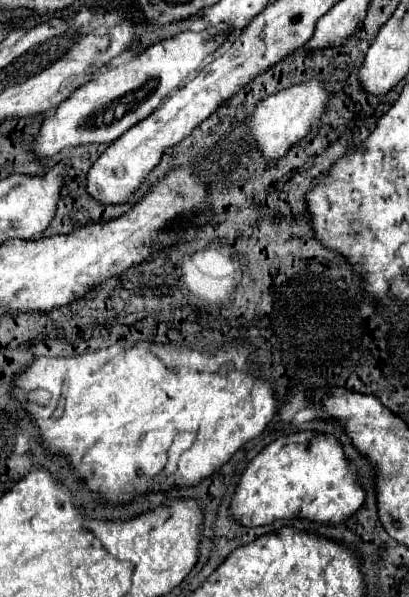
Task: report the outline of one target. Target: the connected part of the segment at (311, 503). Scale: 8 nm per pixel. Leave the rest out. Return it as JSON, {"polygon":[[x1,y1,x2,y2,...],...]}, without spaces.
{"polygon":[[301,431,273,441,249,461,231,497,229,515,243,527,261,527,277,519,293,519,293,517,309,519,323,525,339,525,347,521,351,515,355,515,363,505,363,501,365,493,363,489,359,489,359,483,355,481,355,473,343,455,341,443,329,435,315,435,313,431]]}

